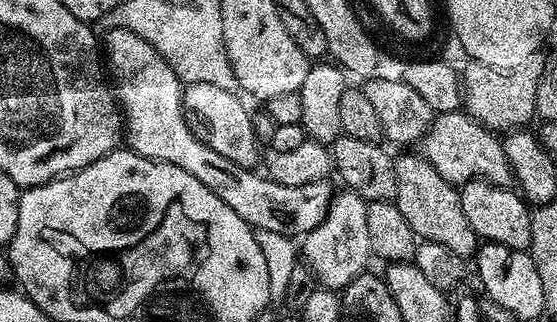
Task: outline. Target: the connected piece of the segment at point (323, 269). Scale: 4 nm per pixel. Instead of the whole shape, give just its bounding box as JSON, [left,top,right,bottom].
[303,188,374,292]

